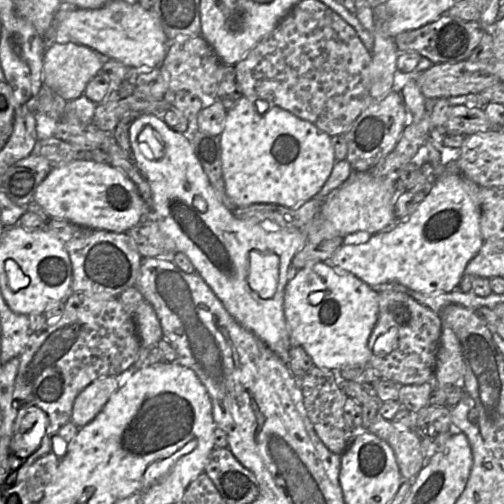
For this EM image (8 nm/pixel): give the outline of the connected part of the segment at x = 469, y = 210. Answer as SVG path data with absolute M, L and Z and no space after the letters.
M448 174L441 175L433 185L428 195L423 199L417 209L408 217L395 221L395 226L387 232L379 232L371 236L371 238L362 244L347 244L339 247L334 255L330 258L330 263L333 267L338 267L342 270L348 271L355 275L357 278L368 284L369 286L378 286L388 282L397 282L409 289L421 292L428 295L440 295L443 293L451 292L459 285L459 282L464 275L465 268L469 261L477 255L484 240L480 231L480 210L476 203L471 198L471 188L465 182L467 178L461 174Z

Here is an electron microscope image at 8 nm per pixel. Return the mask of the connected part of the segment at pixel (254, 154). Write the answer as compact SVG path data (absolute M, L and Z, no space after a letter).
M243 95L227 111L224 128L219 137L225 192L236 208L253 204L297 207L320 192L336 162L330 135L311 122L300 119L264 99L249 99Z

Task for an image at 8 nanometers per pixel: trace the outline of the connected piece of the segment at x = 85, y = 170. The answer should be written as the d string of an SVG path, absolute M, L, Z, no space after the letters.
M76 159L54 166L37 186L33 201L39 204L50 218L67 220L79 226L115 233L126 232L144 217L144 200L136 185L111 164L101 164L91 159Z

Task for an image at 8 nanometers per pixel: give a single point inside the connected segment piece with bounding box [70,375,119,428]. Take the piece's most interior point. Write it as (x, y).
(90, 401)

